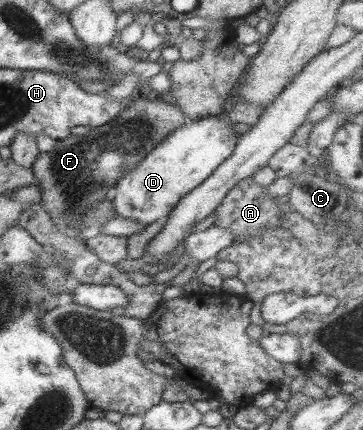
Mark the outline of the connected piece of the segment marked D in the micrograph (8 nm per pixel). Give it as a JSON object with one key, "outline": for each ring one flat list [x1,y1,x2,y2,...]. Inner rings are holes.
{"outline":[[212,116,187,120,182,126,172,130,144,159,128,169,122,169,111,199,114,216,146,226,168,216,180,197,194,186,200,185,232,154,239,137,235,134,230,121]]}

